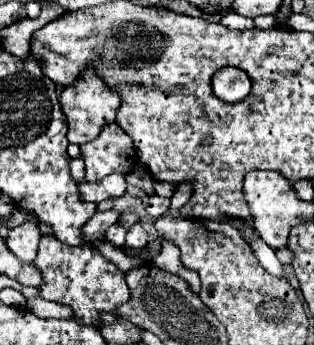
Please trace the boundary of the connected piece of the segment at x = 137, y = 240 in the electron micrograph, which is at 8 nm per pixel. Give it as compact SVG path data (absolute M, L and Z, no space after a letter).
M134 224L134 226L128 230L126 246L130 246L130 248L144 248L146 244L148 244L148 234L146 234L146 230L142 228L142 224Z

